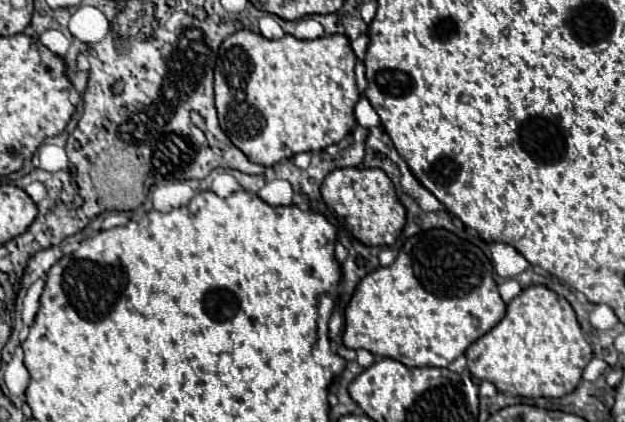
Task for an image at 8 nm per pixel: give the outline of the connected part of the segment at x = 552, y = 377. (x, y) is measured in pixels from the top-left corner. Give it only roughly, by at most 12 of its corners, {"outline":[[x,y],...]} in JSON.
{"outline":[[544,285],[466,349],[502,393],[564,397],[592,349]]}

